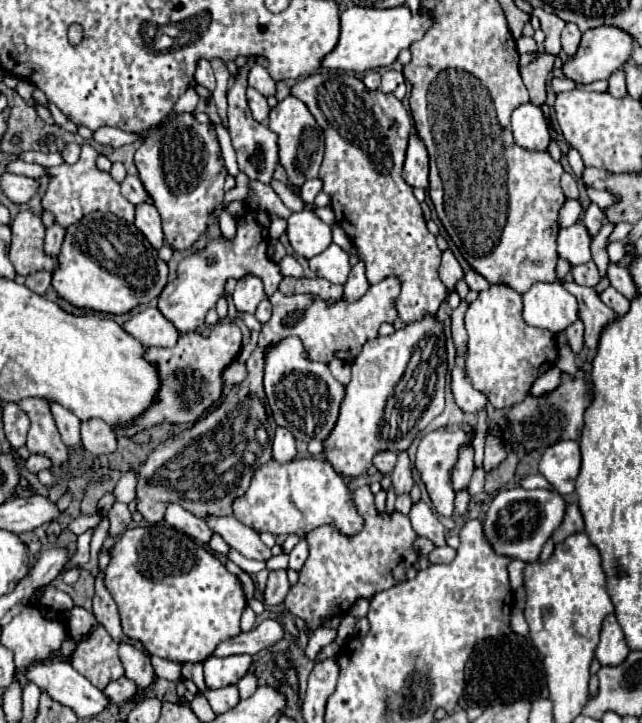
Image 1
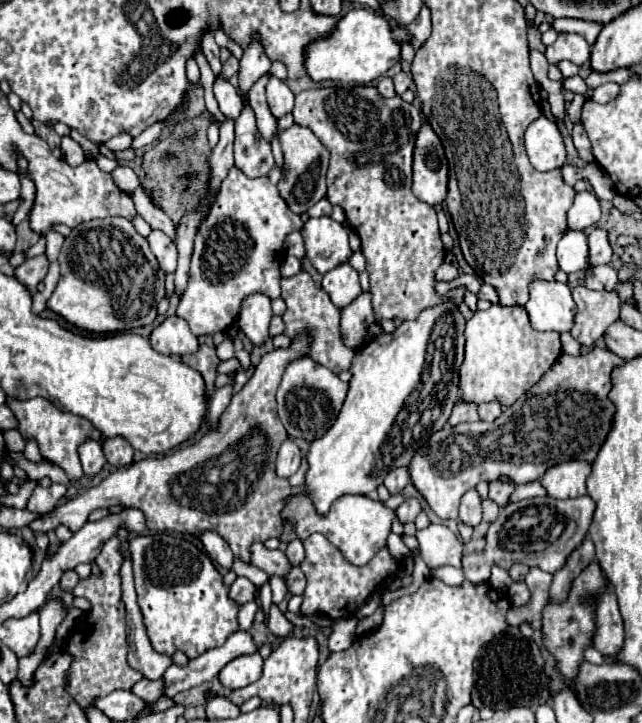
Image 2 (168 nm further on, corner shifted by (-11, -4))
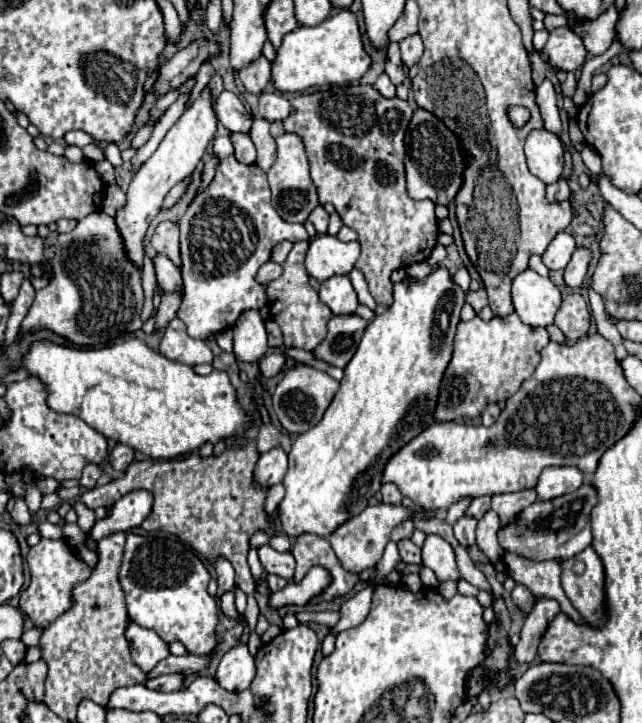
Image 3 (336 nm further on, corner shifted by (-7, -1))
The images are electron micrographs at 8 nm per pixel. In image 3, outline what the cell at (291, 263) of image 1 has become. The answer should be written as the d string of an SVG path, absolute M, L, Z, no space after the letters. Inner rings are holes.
M269 261L269 263L265 263L261 269L259 269L259 273L257 273L257 281L261 281L261 283L271 283L273 279L277 279L279 275L281 275L281 265L279 263L273 263L273 261Z

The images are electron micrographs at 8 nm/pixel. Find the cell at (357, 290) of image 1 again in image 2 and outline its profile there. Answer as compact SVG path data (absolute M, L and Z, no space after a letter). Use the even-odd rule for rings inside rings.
M361 294L351 306L341 310L341 340L347 348L357 350L369 340L369 326L375 322L371 296Z

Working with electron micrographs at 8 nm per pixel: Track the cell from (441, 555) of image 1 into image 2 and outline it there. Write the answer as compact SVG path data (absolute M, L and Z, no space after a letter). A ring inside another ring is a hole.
M589 496L557 500L557 498L533 498L517 504L509 504L501 510L495 524L507 524L507 528L491 530L487 536L487 548L481 554L469 554L463 558L463 572L471 584L487 584L489 570L493 566L509 570L513 564L525 564L529 568L537 566L545 572L557 572L567 564L567 558L573 550L577 550L587 538L589 524L593 520L595 502ZM529 508L537 508L537 516L527 512ZM501 532L505 532L505 550L501 548Z

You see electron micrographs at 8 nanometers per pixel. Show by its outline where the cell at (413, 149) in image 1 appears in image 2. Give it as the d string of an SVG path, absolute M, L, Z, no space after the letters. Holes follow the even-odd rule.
M425 122L415 140L413 152L413 194L431 206L441 204L447 196L449 162L443 144L433 128Z

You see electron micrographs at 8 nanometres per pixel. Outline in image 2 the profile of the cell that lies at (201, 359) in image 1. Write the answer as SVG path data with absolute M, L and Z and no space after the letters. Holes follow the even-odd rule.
M201 344L201 348L195 352L195 354L189 354L189 356L183 356L181 358L185 364L189 364L191 368L195 368L203 380L205 380L205 386L207 386L207 396L211 396L215 392L215 374L217 374L217 364L219 364L219 358L215 354L215 348L209 348L205 344Z

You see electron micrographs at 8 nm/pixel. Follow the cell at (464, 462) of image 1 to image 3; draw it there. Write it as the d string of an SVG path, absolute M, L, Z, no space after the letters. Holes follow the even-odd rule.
M463 515L457 519L457 523L453 525L455 529L455 537L459 539L459 543L463 547L469 547L475 543L475 525L477 525L477 519L471 519L469 515Z

